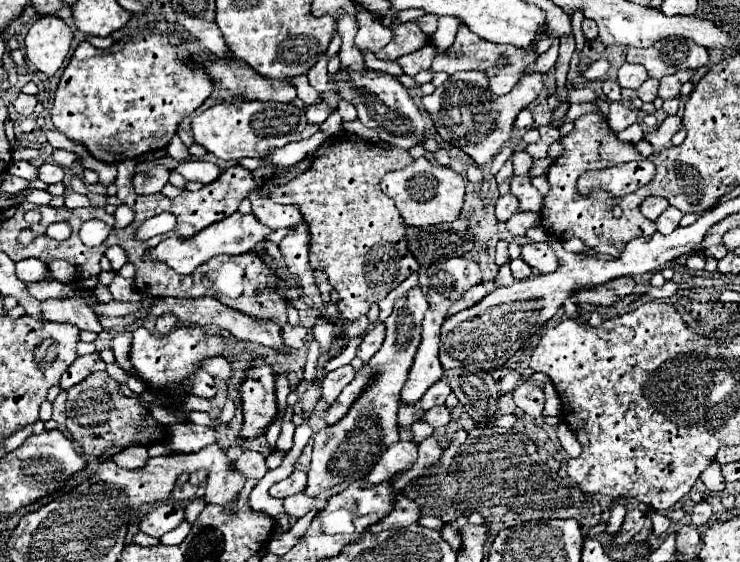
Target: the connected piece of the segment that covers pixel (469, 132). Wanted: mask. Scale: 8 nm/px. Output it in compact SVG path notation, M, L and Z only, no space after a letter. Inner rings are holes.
M459 72L453 74L441 88L431 96L423 98L425 110L431 114L435 128L443 140L451 146L461 148L475 164L483 166L493 160L501 146L509 140L517 114L527 108L543 89L543 74L533 73L521 76L515 88L505 96L495 96L489 90L487 76L483 72ZM497 114L497 116L489 116Z

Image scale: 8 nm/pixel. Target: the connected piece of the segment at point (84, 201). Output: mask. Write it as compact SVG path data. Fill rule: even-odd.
M71 192L71 194L65 196L65 208L75 210L75 208L85 208L85 206L91 206L87 196L81 196L81 194L75 194L75 192Z

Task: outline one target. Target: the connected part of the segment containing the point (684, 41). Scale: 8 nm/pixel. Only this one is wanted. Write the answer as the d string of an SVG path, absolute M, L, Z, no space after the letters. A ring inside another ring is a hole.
M665 38L649 48L629 48L627 60L647 68L651 78L663 78L677 70L697 70L707 64L707 48L689 38Z

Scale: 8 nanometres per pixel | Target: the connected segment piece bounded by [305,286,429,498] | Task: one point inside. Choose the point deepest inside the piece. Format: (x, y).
(347, 451)

